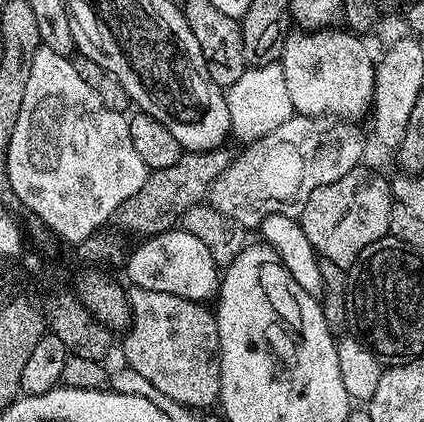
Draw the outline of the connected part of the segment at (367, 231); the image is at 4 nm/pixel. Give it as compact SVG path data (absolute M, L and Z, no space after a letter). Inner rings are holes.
M366 165L353 167L340 181L331 181L329 185L320 185L320 189L308 197L308 205L304 205L300 222L304 229L304 237L312 245L314 254L319 260L327 259L333 264L348 269L372 245L372 241L380 241L390 235L390 218L394 208L394 195L390 191L390 179L378 171L369 171Z

